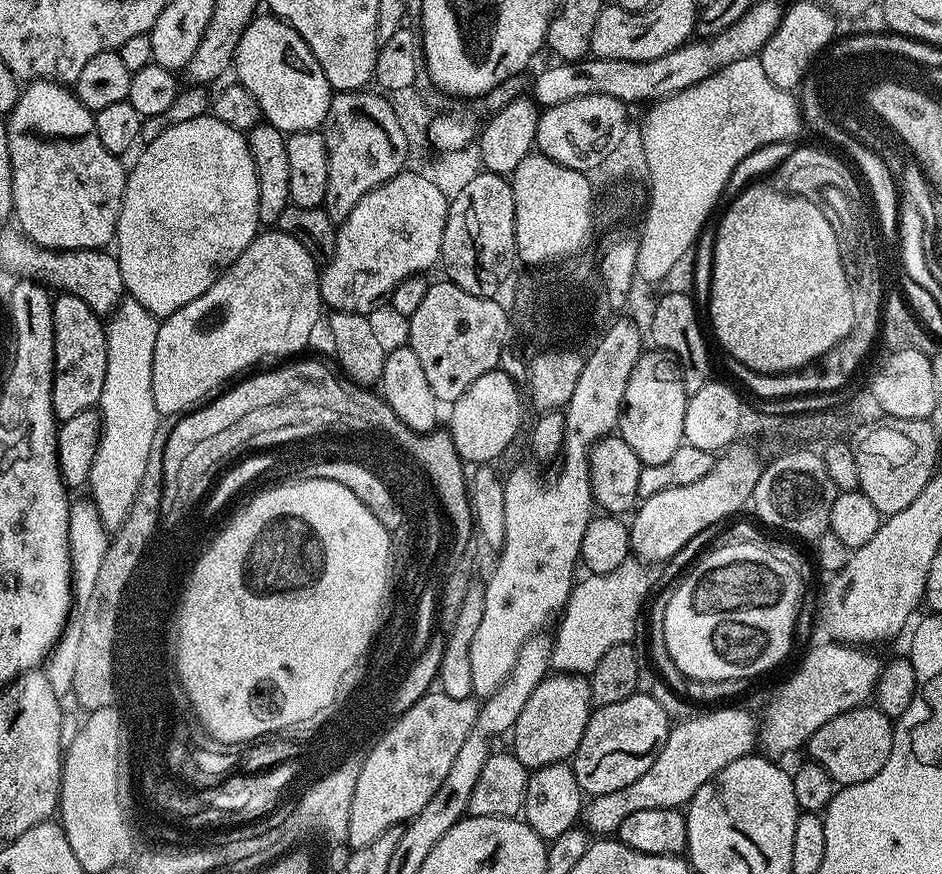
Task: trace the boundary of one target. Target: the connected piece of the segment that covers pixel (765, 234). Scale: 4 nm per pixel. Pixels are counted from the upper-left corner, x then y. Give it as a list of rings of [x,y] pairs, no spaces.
[[[773,186],[753,190],[745,190],[731,197],[728,220],[724,220],[724,228],[720,228],[720,244],[714,244],[716,284],[712,284],[710,332],[712,328],[717,342],[733,356],[731,359],[737,364],[750,366],[750,370],[755,372],[794,372],[797,368],[819,361],[835,344],[842,342],[842,338],[846,338],[848,323],[852,320],[852,304],[848,304],[848,288],[844,288],[844,272],[840,272],[840,260],[836,260],[836,244],[829,241],[821,211],[800,200],[785,200]]]

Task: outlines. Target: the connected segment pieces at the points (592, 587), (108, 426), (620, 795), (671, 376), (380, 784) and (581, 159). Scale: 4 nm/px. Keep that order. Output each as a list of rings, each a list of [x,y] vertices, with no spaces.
[[[629,558],[625,564],[618,566],[618,570],[610,570],[610,574],[598,574],[597,576],[593,576],[591,574],[585,575],[585,580],[582,581],[581,584],[579,581],[579,583],[573,587],[571,594],[568,595],[568,602],[564,606],[564,611],[558,620],[558,624],[560,623],[560,629],[557,630],[556,636],[554,635],[554,639],[552,640],[552,658],[550,664],[557,673],[590,674],[594,670],[595,666],[598,665],[598,660],[602,658],[602,656],[606,654],[606,652],[610,650],[612,646],[618,646],[619,643],[629,643],[629,641],[633,639],[631,636],[636,632],[636,619],[638,619],[639,616],[641,619],[642,609],[645,607],[644,595],[646,595],[648,592],[648,576],[646,573],[644,573],[644,571],[646,571],[646,568],[643,563]]]
[[[125,295],[124,299],[120,301],[120,304],[118,305],[113,312],[107,317],[106,323],[104,325],[104,333],[106,334],[106,382],[102,382],[102,394],[100,395],[100,402],[98,405],[98,411],[100,414],[100,441],[98,442],[98,454],[94,454],[94,462],[93,465],[90,467],[90,472],[88,476],[88,480],[86,483],[87,490],[89,489],[92,491],[90,493],[90,499],[93,504],[96,505],[96,509],[98,510],[98,514],[102,518],[102,522],[104,523],[104,527],[108,530],[115,530],[120,527],[120,523],[126,519],[128,511],[131,509],[131,504],[134,502],[135,495],[138,494],[138,486],[140,486],[140,483],[142,481],[142,474],[146,472],[146,462],[149,459],[150,455],[150,445],[152,444],[152,441],[154,439],[154,434],[156,432],[161,431],[162,425],[162,417],[160,415],[160,412],[157,410],[157,408],[154,406],[154,390],[152,389],[152,375],[154,374],[154,342],[158,342],[158,330],[160,329],[160,320],[154,315],[150,314],[150,310],[146,310],[146,306],[142,306],[142,302],[138,302],[135,300],[133,296]]]
[[[716,706],[681,724],[673,723],[663,750],[654,758],[654,766],[650,766],[638,782],[630,782],[630,786],[622,786],[622,790],[610,790],[610,794],[593,796],[583,805],[583,827],[592,834],[616,834],[622,822],[637,810],[683,809],[714,774],[730,766],[730,762],[749,755],[758,744],[757,717],[752,717],[744,708],[728,707],[732,706]]]
[[[659,350],[641,351],[638,362],[634,362],[634,370],[630,370],[630,378],[626,382],[626,390],[620,407],[620,422],[618,434],[638,454],[641,465],[649,464],[658,466],[667,462],[678,450],[678,446],[684,443],[684,419],[686,418],[686,406],[690,393],[684,389],[684,375],[680,373],[680,365],[669,353]]]
[[[429,690],[420,700],[414,702],[409,708],[403,709],[400,716],[388,724],[392,734],[384,740],[372,759],[368,760],[367,768],[360,781],[354,786],[354,802],[350,802],[350,826],[348,827],[348,839],[346,841],[349,849],[355,850],[362,846],[370,846],[374,838],[378,838],[386,830],[397,826],[403,826],[413,820],[434,798],[438,786],[442,786],[442,778],[450,771],[454,758],[458,758],[458,749],[462,742],[466,742],[466,734],[476,727],[476,714],[478,704],[475,699],[455,700],[439,690]]]
[[[586,94],[582,98],[570,98],[570,102],[545,108],[538,118],[535,151],[562,166],[591,173],[591,168],[592,171],[599,169],[602,160],[629,133],[628,112],[621,100],[606,94]]]

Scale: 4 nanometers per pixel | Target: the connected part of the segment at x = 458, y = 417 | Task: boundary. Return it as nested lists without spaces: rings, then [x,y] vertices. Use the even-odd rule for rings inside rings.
[[[493,370],[482,374],[482,378],[474,378],[466,394],[451,401],[452,413],[448,416],[446,431],[452,436],[461,461],[467,462],[471,456],[488,456],[493,462],[499,461],[518,431],[522,411],[520,392],[515,382],[500,371]]]

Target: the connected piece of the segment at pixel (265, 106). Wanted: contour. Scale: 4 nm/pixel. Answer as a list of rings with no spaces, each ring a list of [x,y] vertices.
[[[271,14],[253,16],[236,47],[235,72],[238,83],[254,94],[261,117],[279,132],[315,132],[323,125],[334,95],[332,87],[310,46],[286,21]]]

